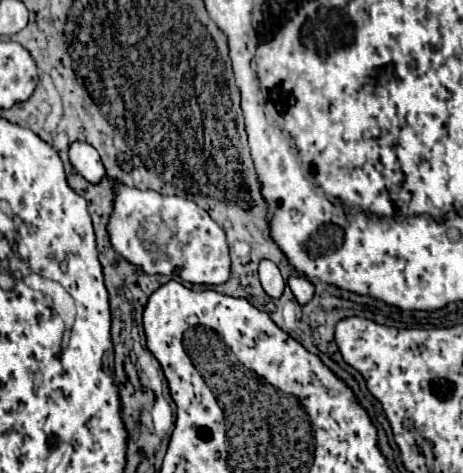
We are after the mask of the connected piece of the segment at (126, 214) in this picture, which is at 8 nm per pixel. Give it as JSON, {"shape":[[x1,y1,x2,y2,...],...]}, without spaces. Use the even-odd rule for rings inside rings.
{"shape":[[114,183,114,203,108,217,108,237,116,253,144,273,176,275,188,283,220,285,230,277,230,255,224,231,194,201,168,197]]}

